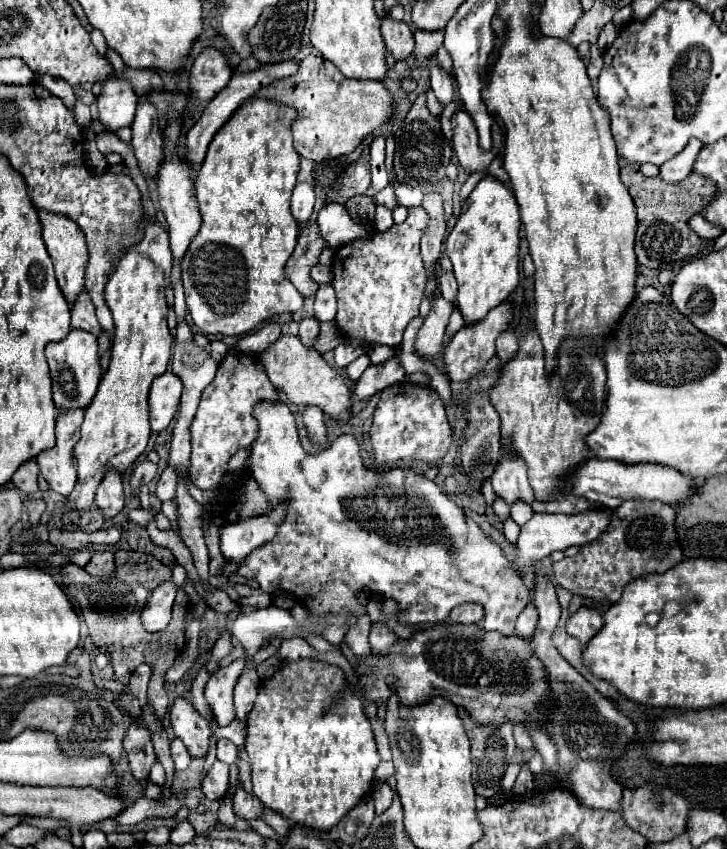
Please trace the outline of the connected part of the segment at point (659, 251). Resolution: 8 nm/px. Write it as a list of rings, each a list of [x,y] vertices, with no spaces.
[[[635,166],[621,168],[621,182],[627,186],[637,206],[639,226],[635,236],[635,254],[639,264],[647,268],[661,268],[673,260],[685,262],[697,256],[703,246],[707,246],[707,240],[701,240],[687,226],[687,220],[703,210],[703,202],[707,202],[707,194],[711,194],[711,182],[703,182],[703,178],[697,174],[689,174],[677,186],[663,186],[661,178],[645,178]]]

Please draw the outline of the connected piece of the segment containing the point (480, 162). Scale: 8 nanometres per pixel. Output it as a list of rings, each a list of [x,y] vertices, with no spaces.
[[[459,108],[453,116],[451,116],[451,126],[453,126],[453,150],[457,154],[459,164],[469,172],[481,172],[485,170],[491,160],[496,158],[501,151],[503,144],[503,134],[497,122],[494,123],[494,154],[485,154],[479,144],[477,144],[477,128],[475,122],[471,120],[471,116]]]

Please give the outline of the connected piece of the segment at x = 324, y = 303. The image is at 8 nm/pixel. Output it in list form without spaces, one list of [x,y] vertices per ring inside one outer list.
[[[321,284],[315,294],[315,318],[319,322],[335,320],[337,314],[337,298],[331,284]]]

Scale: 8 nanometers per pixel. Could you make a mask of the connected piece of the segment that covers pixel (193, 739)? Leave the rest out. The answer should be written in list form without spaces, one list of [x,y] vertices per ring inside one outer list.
[[[177,696],[169,710],[171,728],[177,738],[183,740],[191,756],[205,756],[209,746],[209,734],[211,728],[203,716],[183,698]]]

